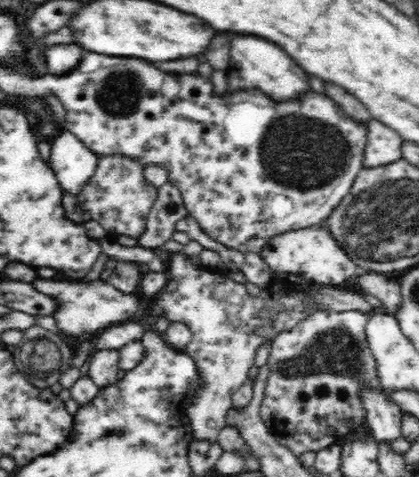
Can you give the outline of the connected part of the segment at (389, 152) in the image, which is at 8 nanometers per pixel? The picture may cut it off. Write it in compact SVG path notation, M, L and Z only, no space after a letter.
M377 120L369 121L367 128L364 167L380 167L402 158L403 138L395 130Z

